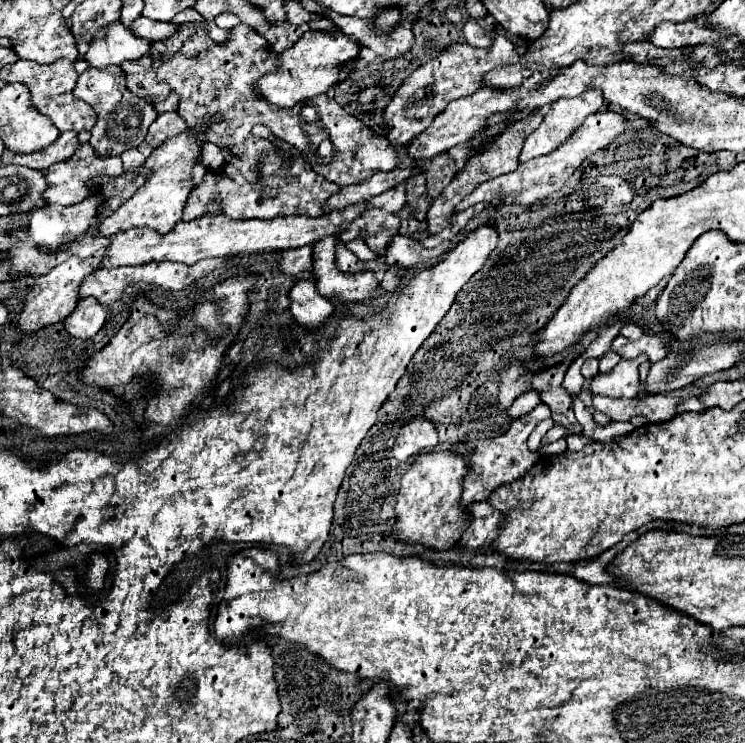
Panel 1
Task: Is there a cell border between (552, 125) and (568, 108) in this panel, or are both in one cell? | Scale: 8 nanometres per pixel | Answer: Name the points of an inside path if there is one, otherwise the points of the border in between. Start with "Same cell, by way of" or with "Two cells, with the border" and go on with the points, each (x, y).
Same cell, by way of (560, 118)

